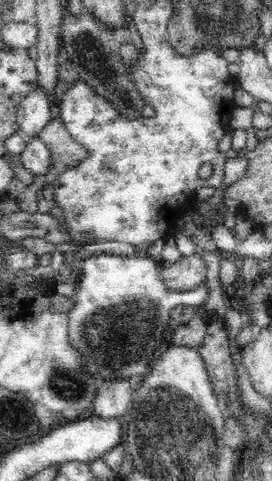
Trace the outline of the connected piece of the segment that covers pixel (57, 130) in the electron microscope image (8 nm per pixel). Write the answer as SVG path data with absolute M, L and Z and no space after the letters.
M55 116L42 128L39 138L46 144L51 158L51 167L39 180L40 193L46 193L47 184L51 183L64 169L84 159L88 151L72 139L72 135L65 130L65 124Z

